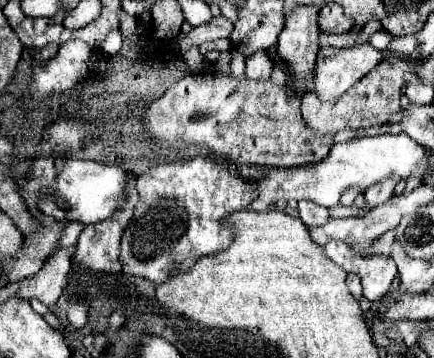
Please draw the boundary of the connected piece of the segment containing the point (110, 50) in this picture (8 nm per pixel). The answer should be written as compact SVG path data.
M112 31L108 37L106 37L106 43L104 43L104 51L108 55L116 55L122 47L122 37L120 37L120 31Z

